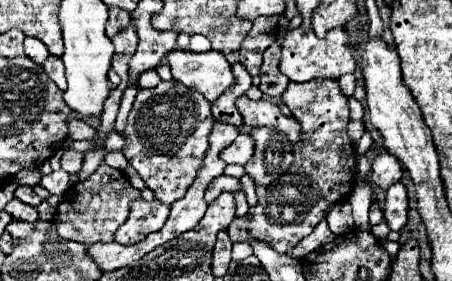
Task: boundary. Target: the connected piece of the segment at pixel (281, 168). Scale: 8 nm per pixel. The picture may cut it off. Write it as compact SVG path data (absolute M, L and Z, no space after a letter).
M256 127L250 135L256 139L256 155L252 157L252 163L244 165L244 169L254 183L260 187L270 187L290 169L294 161L292 143L286 135L280 135L270 127Z

